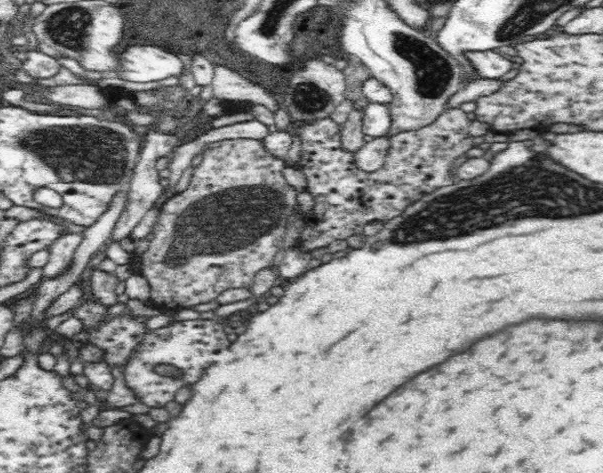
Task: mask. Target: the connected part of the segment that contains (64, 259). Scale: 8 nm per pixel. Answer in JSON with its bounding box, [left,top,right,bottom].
[39,230,80,277]

